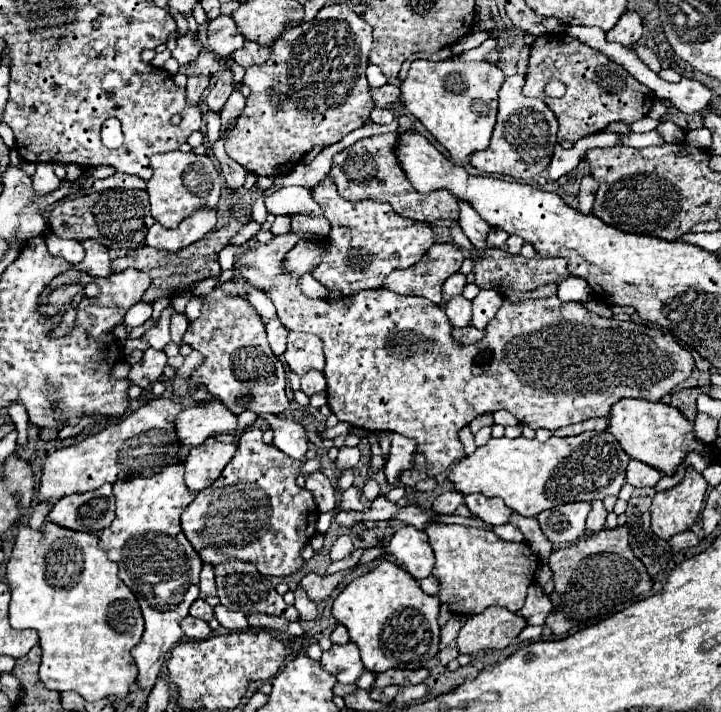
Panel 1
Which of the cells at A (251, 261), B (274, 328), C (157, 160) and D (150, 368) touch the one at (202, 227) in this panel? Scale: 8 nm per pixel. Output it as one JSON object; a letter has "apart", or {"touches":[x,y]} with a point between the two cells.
{"A":"apart","B":"apart","C":{"touches":[189,215]},"D":"apart"}

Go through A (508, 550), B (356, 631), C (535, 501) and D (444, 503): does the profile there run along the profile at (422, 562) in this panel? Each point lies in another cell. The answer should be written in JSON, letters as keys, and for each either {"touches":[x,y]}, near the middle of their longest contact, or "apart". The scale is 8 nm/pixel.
{"A":{"touches":[431,549]},"B":{"touches":[407,571]},"C":"apart","D":"apart"}

